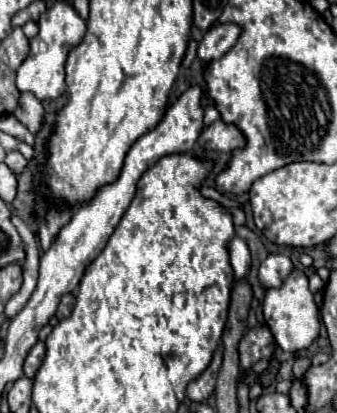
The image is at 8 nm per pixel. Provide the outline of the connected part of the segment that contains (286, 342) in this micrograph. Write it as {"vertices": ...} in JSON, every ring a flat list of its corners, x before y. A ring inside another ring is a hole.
{"vertices":[[295,269,279,289,269,289,263,301,265,323,271,327,275,343,283,351,301,351,307,349,319,335,319,307,315,305,313,293,307,287,307,277,303,271]]}

